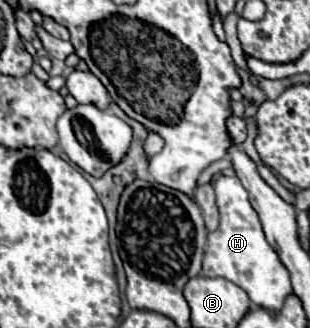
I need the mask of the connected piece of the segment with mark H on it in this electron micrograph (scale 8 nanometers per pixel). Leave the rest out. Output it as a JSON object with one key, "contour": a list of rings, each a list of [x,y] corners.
{"contour":[[[223,175],[215,183],[215,193],[219,207],[219,227],[209,233],[201,273],[205,277],[225,277],[231,283],[237,283],[257,307],[279,311],[283,307],[285,297],[293,291],[291,277],[281,259],[277,257],[275,249],[267,243],[257,211],[249,203],[247,189],[241,185],[239,177]]]}

